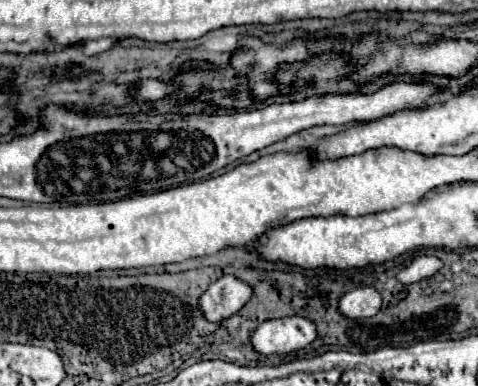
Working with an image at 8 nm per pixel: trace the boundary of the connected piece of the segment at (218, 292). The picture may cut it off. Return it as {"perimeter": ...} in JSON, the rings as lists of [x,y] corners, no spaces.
{"perimeter":[[[224,274],[220,280],[208,286],[208,290],[200,298],[200,306],[210,322],[222,322],[240,312],[252,298],[252,294],[254,288],[248,282],[232,274]]]}

